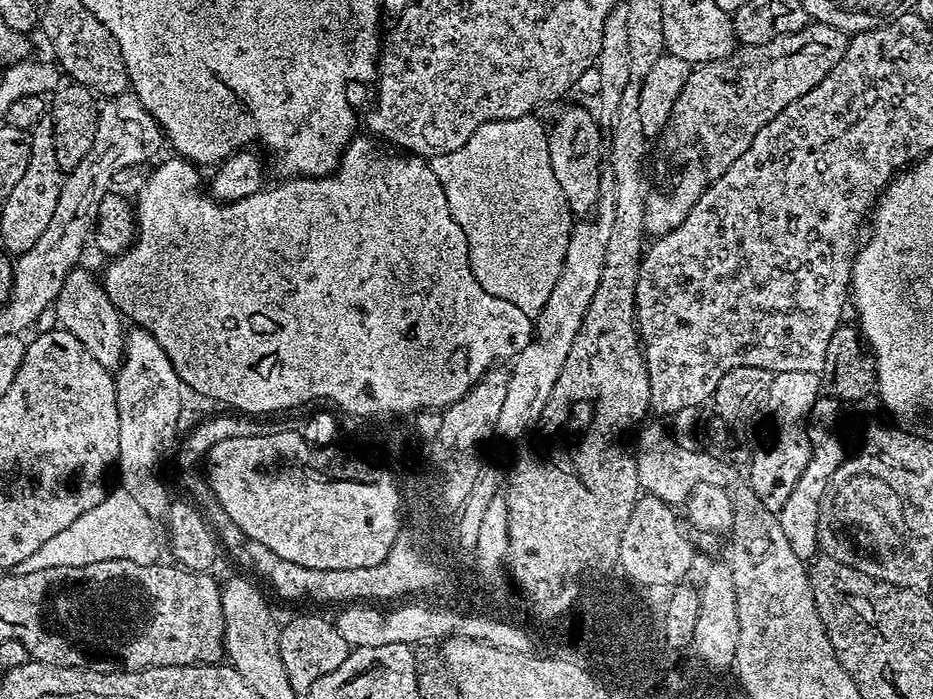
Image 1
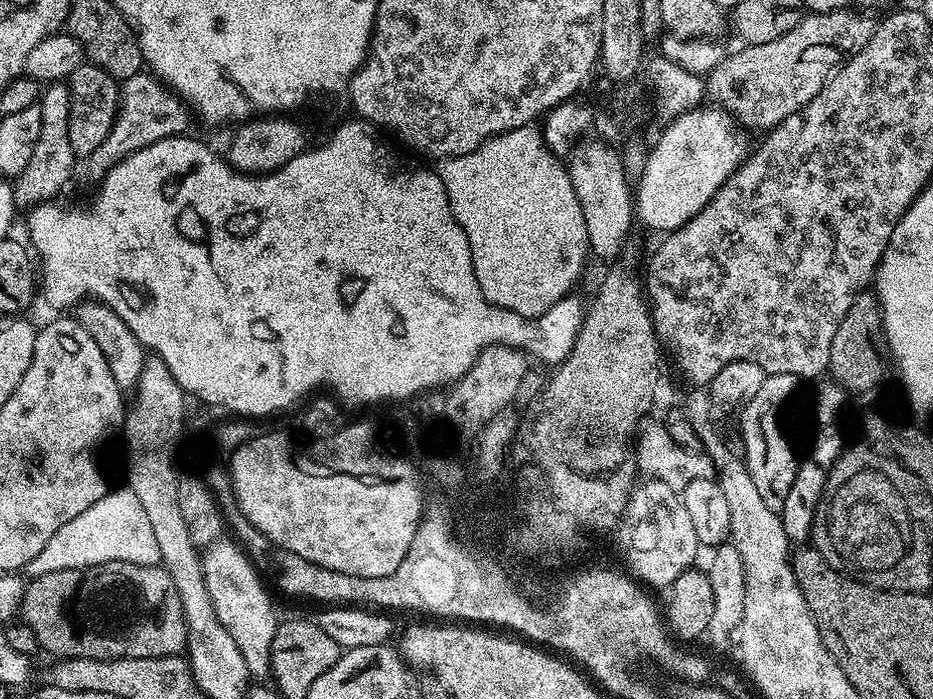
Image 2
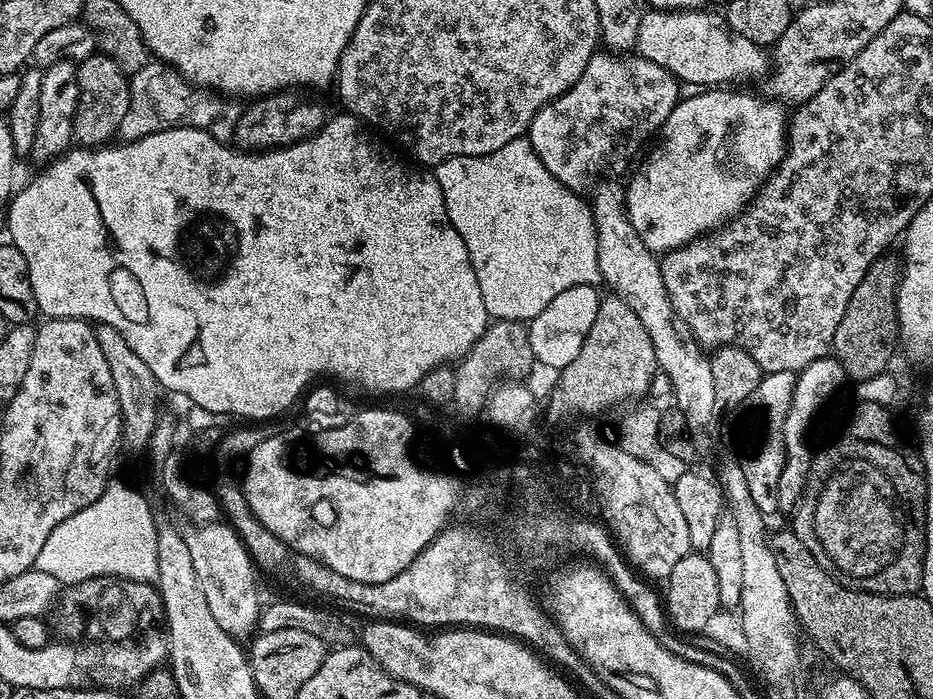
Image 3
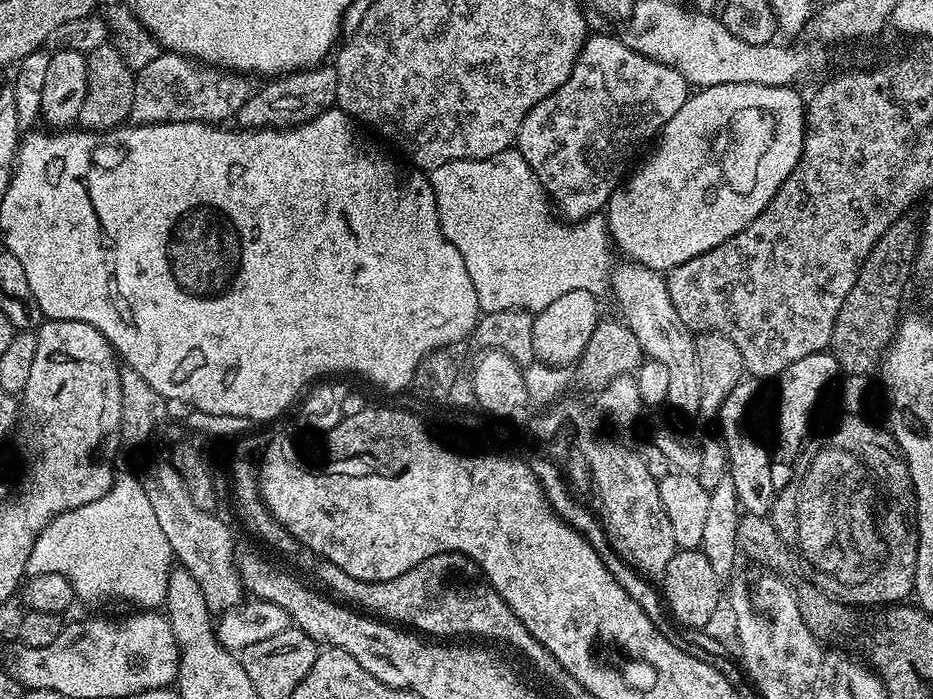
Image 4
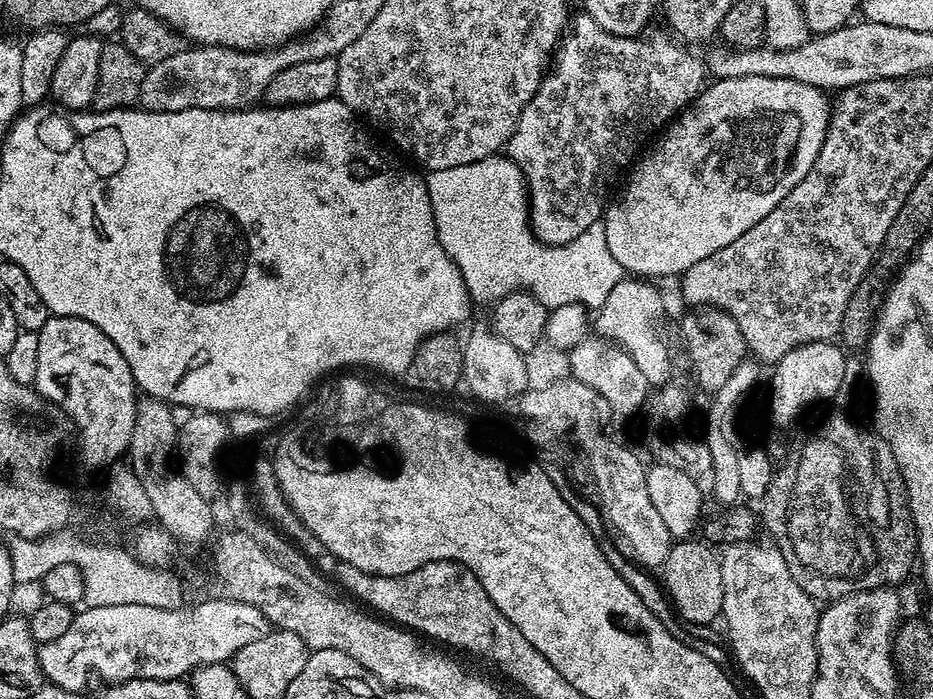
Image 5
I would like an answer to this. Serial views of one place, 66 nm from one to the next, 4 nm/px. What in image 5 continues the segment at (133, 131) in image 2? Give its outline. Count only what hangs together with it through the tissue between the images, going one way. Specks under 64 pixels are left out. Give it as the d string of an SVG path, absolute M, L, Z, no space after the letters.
M192 46L174 58L151 65L145 71L141 84L138 104L146 112L181 112L191 108L202 110L244 110L257 100L263 101L264 91L273 82L274 76L287 67L300 63L300 48L276 48L276 56L256 56L245 52L236 56L236 48L217 48L215 46Z

